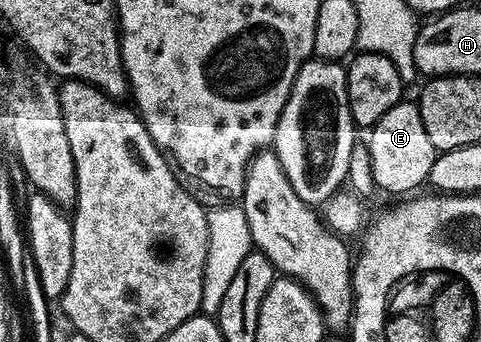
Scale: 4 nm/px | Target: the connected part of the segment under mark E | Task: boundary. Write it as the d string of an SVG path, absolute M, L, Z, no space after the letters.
M402 101L391 109L387 109L387 113L383 113L383 117L379 117L376 125L368 128L367 135L369 135L369 171L373 174L374 181L383 190L397 195L393 197L405 197L416 192L418 190L416 187L421 182L424 184L428 180L439 153L435 149L435 145L431 145L431 141L427 138L427 129L423 126L423 117L419 113L416 102Z

